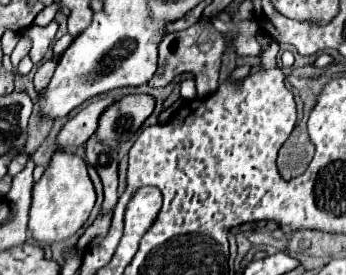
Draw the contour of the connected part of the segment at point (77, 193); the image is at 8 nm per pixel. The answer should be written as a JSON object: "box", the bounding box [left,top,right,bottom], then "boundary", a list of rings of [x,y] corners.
{"box":[28,150,96,244],"boundary":[[[64,150],[54,152],[50,166],[32,188],[32,206],[28,216],[28,230],[32,240],[52,244],[70,238],[88,220],[94,202],[96,202],[96,192],[86,172],[86,162],[78,154],[68,154]]]}

